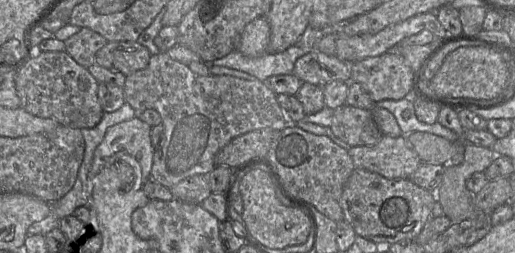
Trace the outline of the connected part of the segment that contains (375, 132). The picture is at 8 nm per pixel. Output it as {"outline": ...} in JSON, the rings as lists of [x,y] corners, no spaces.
{"outline":[[[348,104],[334,109],[330,129],[351,147],[372,146],[383,136],[370,110]]]}

